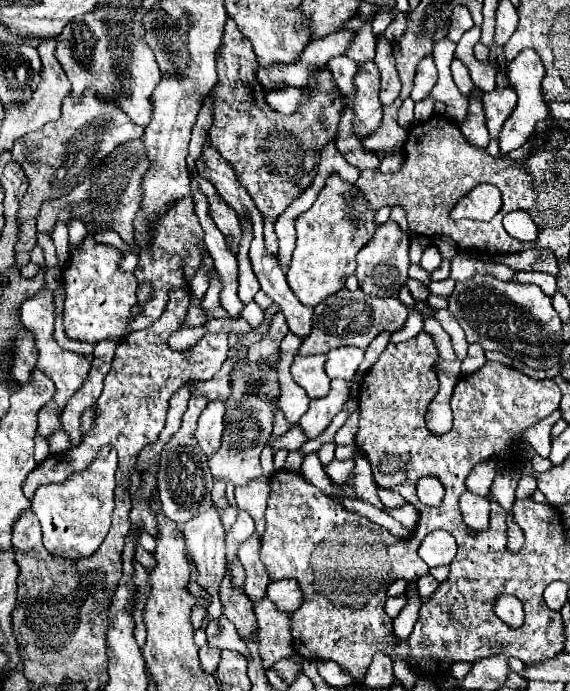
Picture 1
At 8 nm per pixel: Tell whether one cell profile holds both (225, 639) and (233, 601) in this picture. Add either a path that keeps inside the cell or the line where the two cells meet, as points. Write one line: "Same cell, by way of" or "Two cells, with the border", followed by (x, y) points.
Two cells, with the border (223, 616), (225, 616), (228, 620), (230, 620), (230, 622), (232, 622), (232, 624), (234, 624), (234, 626), (236, 626), (238, 634), (245, 641)

